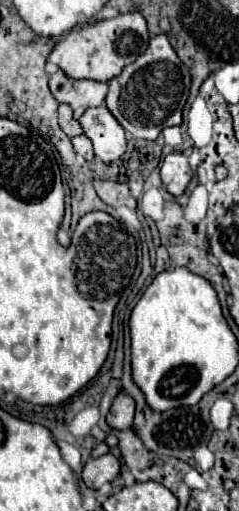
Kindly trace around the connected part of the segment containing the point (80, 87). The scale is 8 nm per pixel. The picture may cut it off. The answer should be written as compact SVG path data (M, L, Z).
M56 71L50 77L50 91L58 103L66 103L74 109L74 117L80 119L86 109L98 107L108 91L108 83L100 81L76 81L64 75L64 71Z

